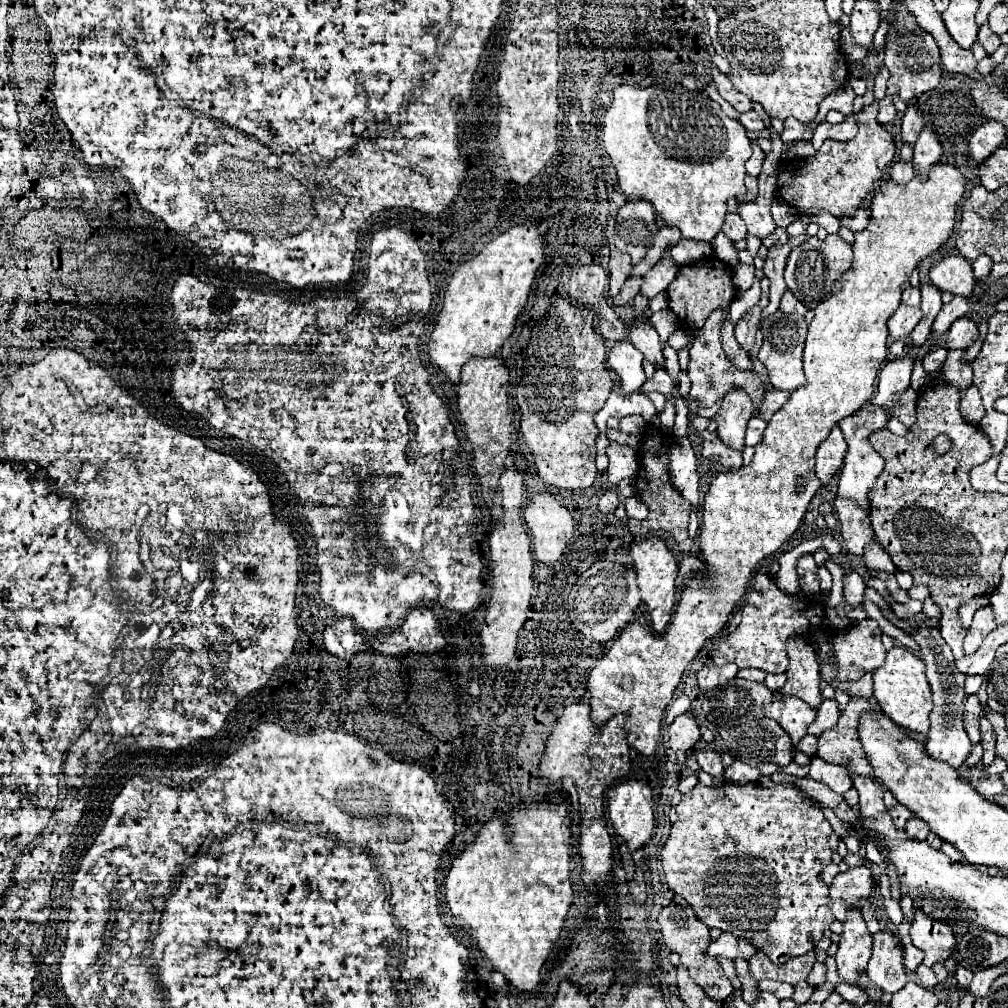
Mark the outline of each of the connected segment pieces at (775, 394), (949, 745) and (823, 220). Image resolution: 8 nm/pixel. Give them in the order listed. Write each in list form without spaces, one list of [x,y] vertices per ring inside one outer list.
[[[769,390],[769,392],[767,392],[767,396],[765,396],[765,400],[763,400],[761,410],[757,412],[757,416],[759,416],[759,418],[763,418],[765,422],[769,422],[769,420],[773,418],[773,414],[775,414],[777,410],[781,410],[781,408],[783,408],[783,404],[789,400],[789,396],[791,396],[791,392]]]
[[[921,624],[913,632],[913,640],[921,646],[919,658],[927,666],[927,680],[931,684],[933,704],[935,704],[935,708],[929,716],[931,718],[931,730],[927,734],[925,748],[927,748],[929,756],[933,756],[935,760],[949,762],[953,768],[959,768],[965,762],[965,758],[967,758],[967,754],[973,746],[969,736],[965,734],[965,728],[963,728],[963,698],[967,696],[965,690],[963,690],[965,676],[955,668],[951,648],[945,644],[945,640],[941,638],[937,628],[929,628],[929,626]]]
[[[821,212],[821,214],[817,214],[817,216],[801,216],[799,220],[803,220],[803,222],[817,222],[817,224],[821,224],[829,234],[835,234],[837,230],[839,230],[839,218],[835,218],[833,214],[829,214],[829,212]]]

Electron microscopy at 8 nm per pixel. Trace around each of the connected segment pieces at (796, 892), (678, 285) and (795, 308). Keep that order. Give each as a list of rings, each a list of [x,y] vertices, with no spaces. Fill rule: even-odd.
[[[697,784],[683,794],[677,806],[677,822],[661,850],[667,884],[691,904],[697,918],[709,928],[719,928],[751,940],[771,962],[785,964],[789,958],[807,954],[823,938],[823,928],[835,918],[829,910],[829,888],[821,882],[821,870],[831,864],[831,824],[811,798],[791,784],[763,788],[761,784],[729,784],[717,788]]]
[[[683,266],[677,272],[677,278],[669,284],[667,288],[667,296],[669,296],[669,308],[677,314],[679,322],[683,326],[691,326],[693,330],[699,330],[707,316],[723,306],[729,306],[731,300],[735,298],[735,286],[731,282],[731,268],[727,266]]]
[[[789,290],[781,296],[781,310],[787,312],[787,314],[801,314],[801,316],[807,314],[807,308]]]

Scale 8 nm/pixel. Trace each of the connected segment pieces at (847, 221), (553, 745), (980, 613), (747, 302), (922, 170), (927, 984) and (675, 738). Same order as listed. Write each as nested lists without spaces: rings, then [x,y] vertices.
[[[859,208],[853,218],[841,218],[841,226],[847,226],[851,232],[861,232],[869,224],[869,210]]]
[[[581,700],[567,706],[545,744],[545,756],[539,764],[539,774],[547,778],[549,784],[557,784],[561,778],[571,778],[579,796],[605,798],[605,790],[631,769],[630,747],[625,731],[626,718],[625,714],[617,714],[611,716],[605,724],[595,726],[589,718],[587,702]]]
[[[985,606],[985,608],[979,608],[975,612],[975,618],[967,630],[967,636],[965,636],[965,654],[973,654],[981,642],[985,640],[985,636],[989,632],[993,632],[997,628],[995,620],[993,620],[993,608],[991,606]]]
[[[755,280],[755,284],[753,284],[751,290],[739,292],[737,294],[737,300],[733,300],[733,304],[731,304],[731,318],[733,318],[733,322],[737,322],[739,316],[745,310],[753,308],[759,302],[759,298],[761,298],[761,288],[759,288],[759,280]]]
[[[923,128],[915,142],[915,154],[913,154],[915,172],[919,172],[925,178],[929,168],[935,162],[939,162],[941,154],[943,154],[943,146],[941,146],[939,138],[935,136],[935,132],[931,128]]]
[[[919,964],[919,968],[917,968],[917,978],[919,978],[919,982],[921,982],[921,986],[923,988],[933,988],[935,984],[937,984],[937,978],[935,978],[935,972],[931,970],[931,968],[927,968],[927,966],[923,966],[923,964]]]
[[[691,712],[679,716],[671,728],[669,728],[669,748],[673,752],[681,752],[687,754],[695,748],[695,744],[699,742],[701,734],[699,734],[699,726],[695,722],[695,716]]]

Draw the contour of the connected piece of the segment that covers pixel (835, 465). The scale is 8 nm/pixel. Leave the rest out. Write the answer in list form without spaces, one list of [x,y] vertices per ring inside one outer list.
[[[835,426],[829,434],[829,438],[819,446],[817,450],[817,466],[815,466],[815,472],[817,472],[817,478],[821,480],[821,484],[829,484],[833,480],[833,476],[839,472],[841,464],[843,464],[843,458],[847,454],[847,444],[843,440],[843,434],[839,430],[839,426]]]

